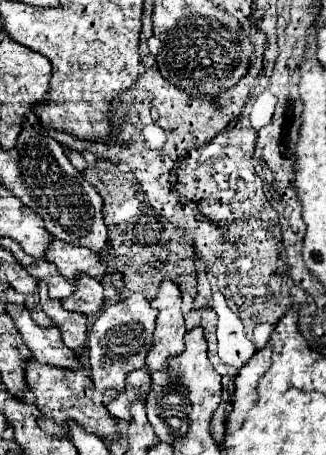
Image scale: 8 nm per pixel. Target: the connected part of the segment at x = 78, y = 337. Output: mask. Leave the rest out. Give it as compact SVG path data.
M38 282L38 294L40 294L40 308L60 328L60 334L62 334L64 344L70 350L74 350L76 354L82 354L82 350L86 346L86 328L88 328L86 316L68 312L68 310L64 310L60 306L58 300L48 298L46 284L42 284L42 282Z

